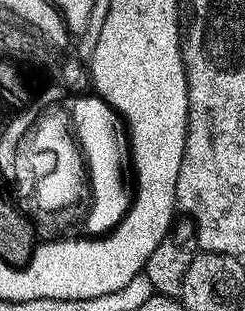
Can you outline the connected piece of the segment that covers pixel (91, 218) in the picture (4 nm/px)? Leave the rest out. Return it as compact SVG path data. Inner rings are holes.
M82 94L79 95L73 104L72 104L72 110L70 109L70 117L71 117L71 127L75 131L75 137L77 138L79 142L79 147L81 148L83 155L85 156L87 165L88 165L88 188L90 191L90 207L92 206L92 210L89 212L89 210L85 213L86 216L86 228L89 232L87 232L89 235L92 236L99 236L99 235L105 235L108 234L111 229L115 227L119 223L119 221L122 220L122 217L125 216L127 209L129 208L129 201L130 201L130 190L127 190L124 180L122 178L122 162L124 158L126 159L126 151L127 151L127 139L126 139L126 131L125 131L125 125L124 122L119 116L119 114L115 111L113 107L109 103L107 103L106 100L103 100L102 97L96 95L96 94Z

